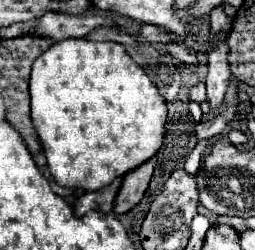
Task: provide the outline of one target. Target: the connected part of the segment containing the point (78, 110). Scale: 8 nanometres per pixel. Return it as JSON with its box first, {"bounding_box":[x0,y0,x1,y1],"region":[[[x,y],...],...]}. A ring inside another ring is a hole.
{"bounding_box":[30,39,166,191],"region":[[[64,39],[44,51],[32,65],[30,75],[32,123],[44,147],[48,169],[58,185],[82,187],[96,191],[136,169],[158,153],[166,125],[166,101],[158,95],[156,85],[148,79],[144,69],[128,57],[126,47],[116,41]]]}

